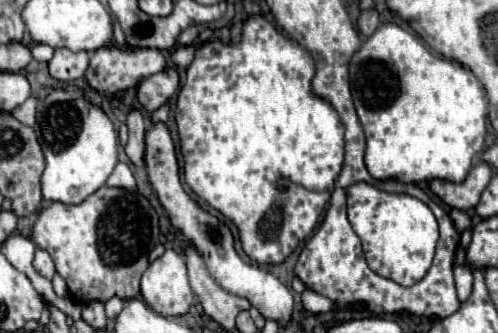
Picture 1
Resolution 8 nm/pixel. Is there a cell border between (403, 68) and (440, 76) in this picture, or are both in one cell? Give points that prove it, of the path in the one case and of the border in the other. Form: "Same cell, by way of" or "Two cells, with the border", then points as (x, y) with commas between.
Same cell, by way of (428, 82)

